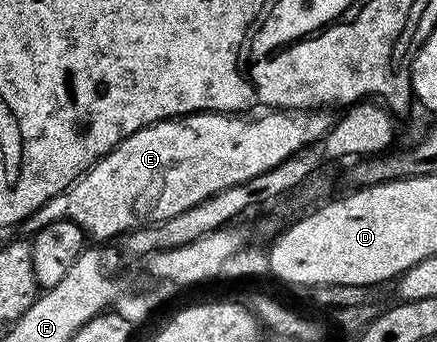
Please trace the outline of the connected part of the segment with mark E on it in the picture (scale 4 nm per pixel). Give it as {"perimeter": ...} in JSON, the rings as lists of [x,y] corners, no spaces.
{"perimeter":[[[270,109],[265,113],[251,115],[200,111],[196,115],[183,115],[177,119],[160,119],[116,144],[103,159],[93,163],[67,191],[52,197],[43,207],[36,209],[36,213],[27,217],[20,224],[21,230],[26,230],[25,234],[33,237],[48,225],[69,221],[80,228],[83,236],[117,240],[134,228],[164,223],[166,219],[176,217],[194,205],[200,205],[210,195],[250,181],[280,165],[282,161],[287,161],[298,150],[320,141],[331,129],[332,119],[326,115],[329,114],[322,109]]]}

